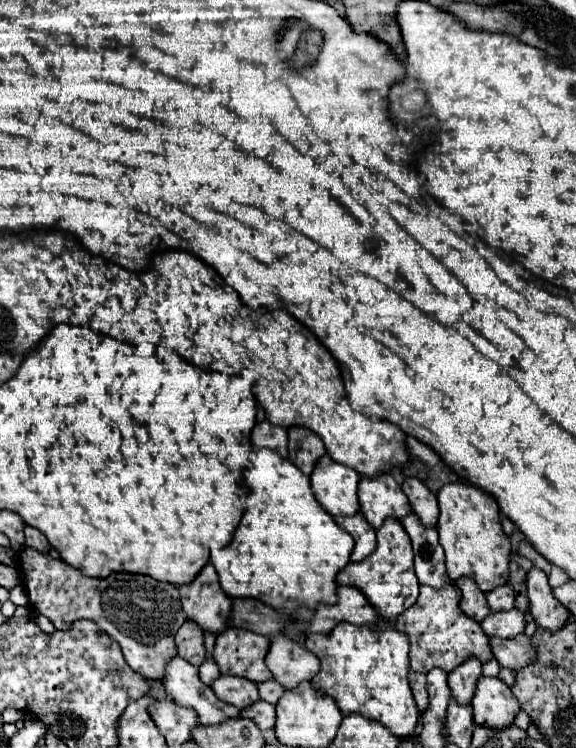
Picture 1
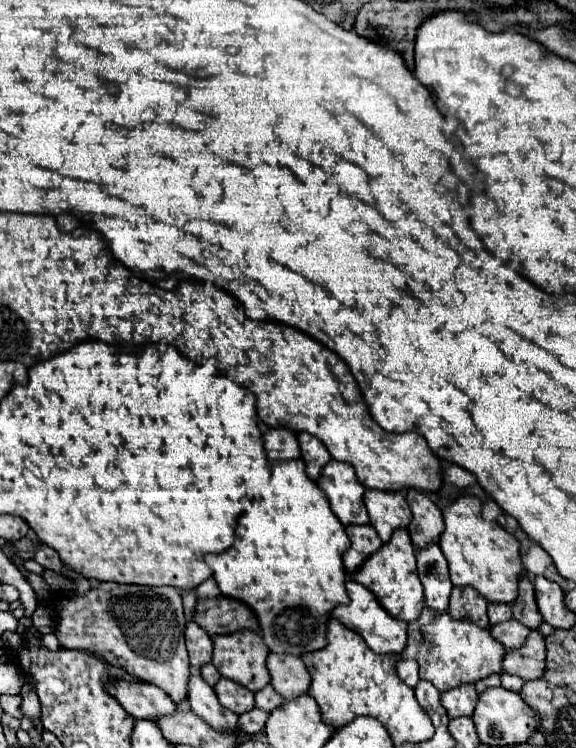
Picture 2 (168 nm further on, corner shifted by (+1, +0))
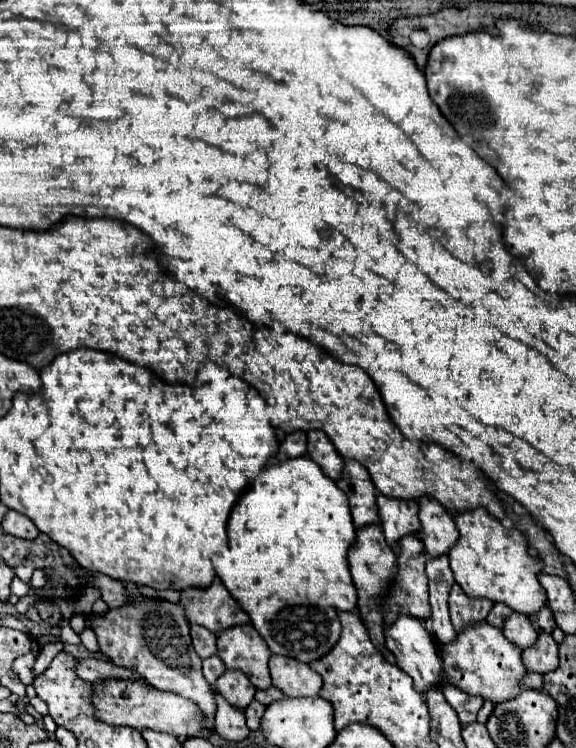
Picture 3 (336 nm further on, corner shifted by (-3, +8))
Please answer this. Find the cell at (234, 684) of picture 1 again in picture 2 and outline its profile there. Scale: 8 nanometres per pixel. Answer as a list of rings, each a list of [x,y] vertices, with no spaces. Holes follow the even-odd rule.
[[[221,677],[219,683],[215,685],[215,693],[221,701],[221,705],[237,715],[241,713],[247,713],[255,707],[253,703],[253,691],[249,691],[247,687],[239,685],[239,683],[233,683],[231,679],[225,679]]]

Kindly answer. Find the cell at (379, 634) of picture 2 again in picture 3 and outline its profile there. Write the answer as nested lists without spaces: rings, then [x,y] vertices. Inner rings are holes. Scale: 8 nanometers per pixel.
[[[401,615],[397,617],[397,621],[393,621],[393,625],[385,625],[383,629],[383,635],[385,635],[385,645],[387,649],[399,659],[399,667],[411,675],[413,683],[415,683],[415,689],[419,689],[421,693],[427,691],[431,685],[437,685],[439,681],[439,675],[441,675],[441,663],[439,663],[439,657],[435,655],[435,645],[431,641],[431,635],[427,633],[427,629],[423,627],[423,623],[415,617],[407,617],[407,615]]]

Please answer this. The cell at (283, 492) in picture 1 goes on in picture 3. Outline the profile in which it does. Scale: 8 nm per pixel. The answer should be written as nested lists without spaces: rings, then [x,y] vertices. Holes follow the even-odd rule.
[[[307,455],[285,463],[271,463],[263,477],[265,487],[247,489],[235,511],[231,511],[227,525],[229,563],[221,563],[217,575],[233,599],[241,603],[239,607],[249,613],[253,627],[263,635],[273,653],[299,657],[303,663],[309,663],[329,653],[333,643],[339,641],[339,611],[357,607],[357,591],[347,567],[347,547],[355,543],[355,527],[343,491]]]

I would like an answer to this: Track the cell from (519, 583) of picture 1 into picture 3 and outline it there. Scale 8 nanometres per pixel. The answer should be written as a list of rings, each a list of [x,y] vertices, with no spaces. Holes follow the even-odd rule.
[[[543,605],[537,613],[529,615],[529,621],[533,623],[537,633],[551,633],[555,629],[555,619],[553,619],[553,613],[551,613],[549,605]]]

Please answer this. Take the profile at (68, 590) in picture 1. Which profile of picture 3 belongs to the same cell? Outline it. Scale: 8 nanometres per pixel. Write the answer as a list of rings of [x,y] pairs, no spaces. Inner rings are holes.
[[[125,583],[131,603],[123,607],[111,607],[103,615],[89,615],[89,625],[97,635],[99,651],[105,653],[115,665],[137,671],[143,679],[161,691],[171,691],[193,703],[197,703],[207,719],[207,727],[213,729],[215,699],[213,687],[201,673],[201,659],[195,653],[189,637],[189,621],[185,609],[179,603],[171,603],[161,597],[143,597],[135,583]]]

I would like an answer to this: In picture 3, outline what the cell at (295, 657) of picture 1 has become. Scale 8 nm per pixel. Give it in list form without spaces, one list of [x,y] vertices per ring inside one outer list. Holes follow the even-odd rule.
[[[271,655],[269,669],[273,685],[287,697],[315,697],[321,689],[321,675],[293,657]]]

